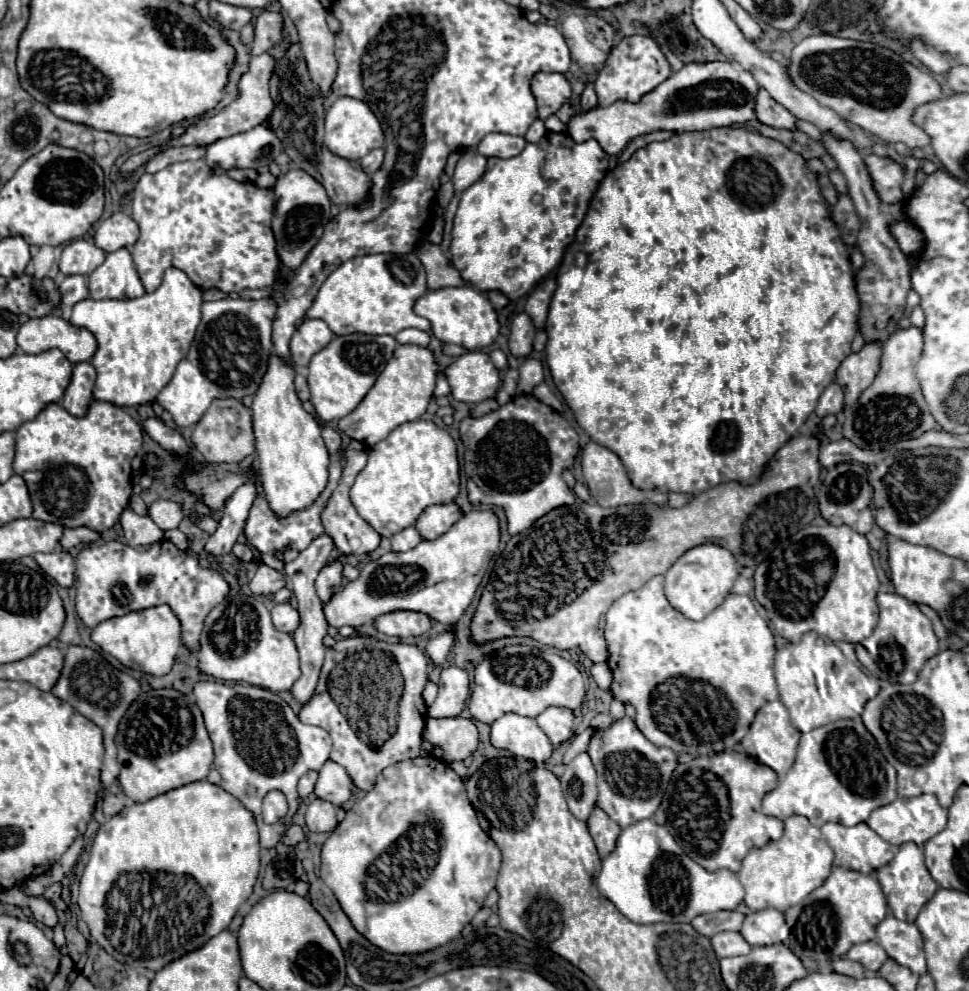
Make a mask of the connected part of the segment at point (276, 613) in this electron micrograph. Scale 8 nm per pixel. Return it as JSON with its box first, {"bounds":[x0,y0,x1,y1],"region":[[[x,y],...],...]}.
{"bounds":[271,601,299,633],"region":[[[289,601],[275,605],[271,615],[273,615],[273,625],[283,633],[293,633],[299,625],[299,613],[295,607],[291,607]]]}

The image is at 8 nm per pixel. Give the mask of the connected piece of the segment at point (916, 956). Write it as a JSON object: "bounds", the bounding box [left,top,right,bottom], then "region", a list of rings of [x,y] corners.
{"bounds":[877,915,925,975],"region":[[[887,915],[877,925],[877,943],[887,951],[891,959],[899,965],[911,969],[915,975],[925,975],[925,953],[923,953],[923,937],[915,923],[899,921],[893,915]]]}

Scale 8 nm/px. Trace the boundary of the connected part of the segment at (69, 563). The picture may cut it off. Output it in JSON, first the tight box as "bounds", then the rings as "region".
{"bounds":[33,549,75,587],"region":[[[57,549],[53,553],[35,553],[33,559],[61,587],[71,587],[73,585],[73,581],[75,581],[75,561],[67,551]]]}

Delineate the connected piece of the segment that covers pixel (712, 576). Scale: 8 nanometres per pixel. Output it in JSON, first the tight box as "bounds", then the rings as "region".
{"bounds":[665,543,739,621],"region":[[[713,543],[699,545],[699,547],[689,549],[685,555],[681,555],[665,573],[665,597],[685,617],[693,621],[701,621],[715,607],[723,603],[727,593],[731,593],[731,587],[737,575],[739,575],[737,561],[727,549]]]}

